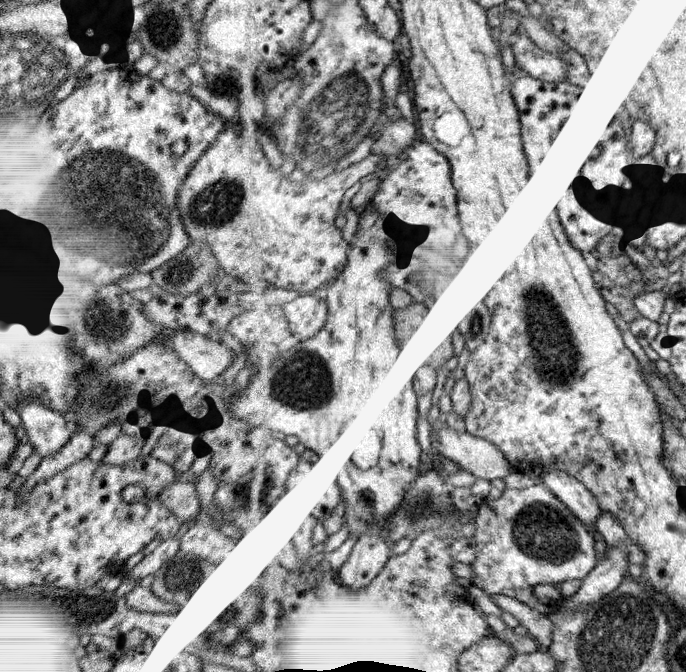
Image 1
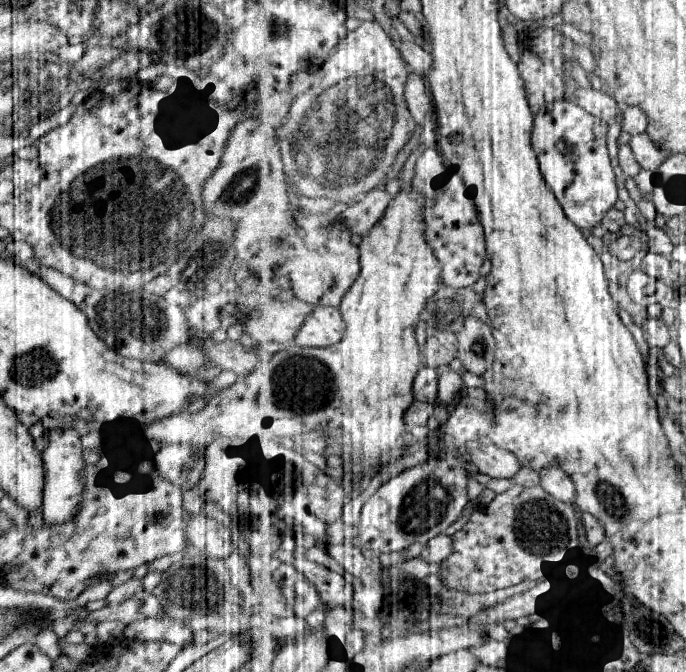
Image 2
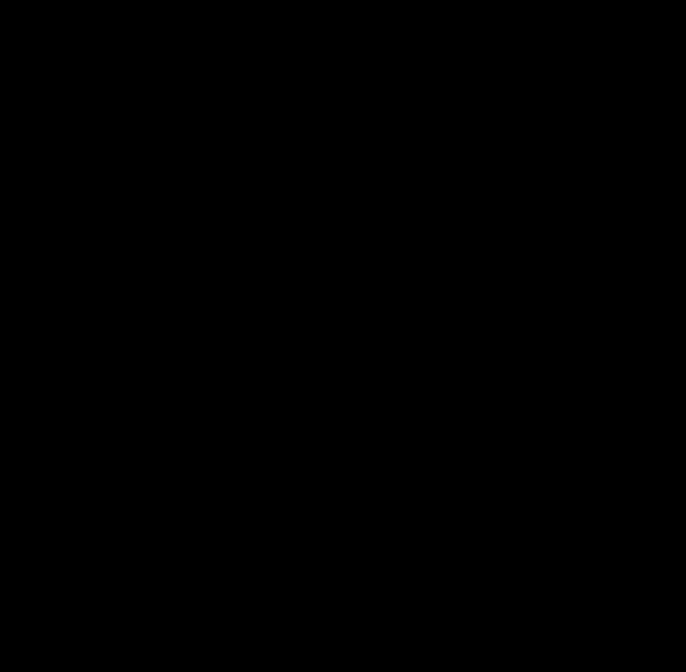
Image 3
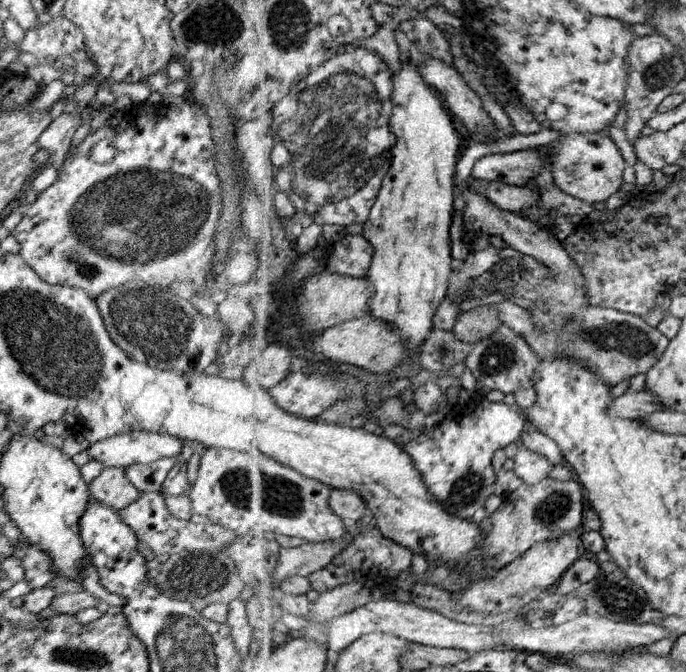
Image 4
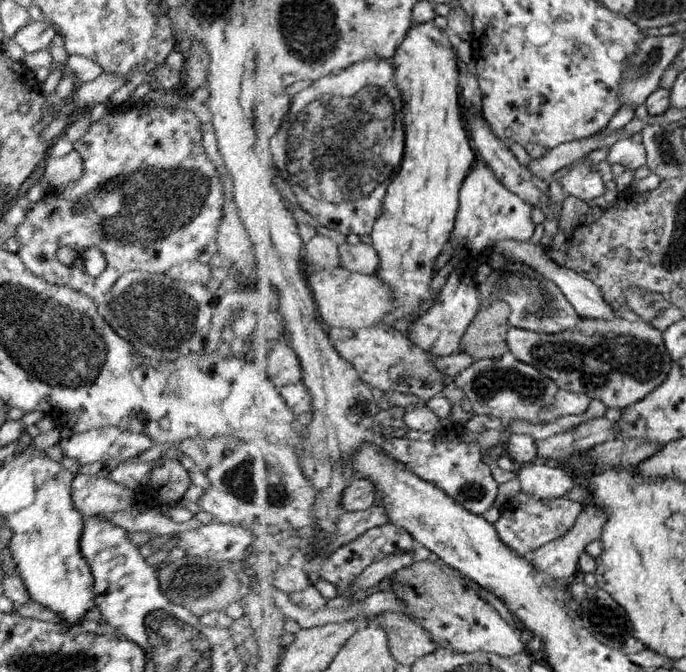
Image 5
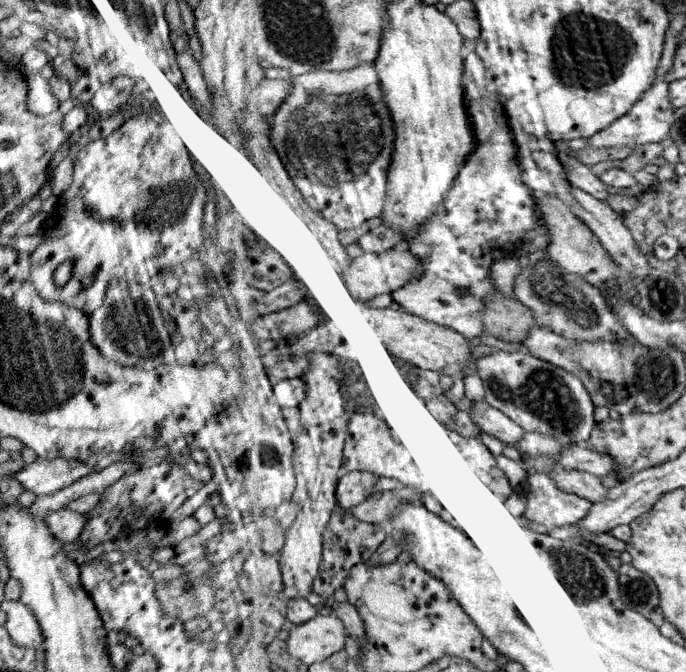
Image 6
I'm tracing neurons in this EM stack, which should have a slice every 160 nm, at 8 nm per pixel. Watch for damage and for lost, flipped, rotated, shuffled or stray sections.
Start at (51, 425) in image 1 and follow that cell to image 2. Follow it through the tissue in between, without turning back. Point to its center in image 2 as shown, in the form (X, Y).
(63, 460)

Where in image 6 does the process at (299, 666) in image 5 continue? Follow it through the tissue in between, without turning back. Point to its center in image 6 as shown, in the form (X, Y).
(324, 637)

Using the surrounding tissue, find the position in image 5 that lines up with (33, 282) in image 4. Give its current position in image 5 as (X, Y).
(27, 285)

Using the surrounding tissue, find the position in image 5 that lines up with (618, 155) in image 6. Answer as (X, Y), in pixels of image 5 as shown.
(594, 162)

